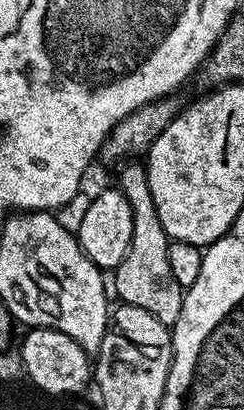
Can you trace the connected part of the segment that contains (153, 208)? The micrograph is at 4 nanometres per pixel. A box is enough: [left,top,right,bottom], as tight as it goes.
[113,159,185,327]

